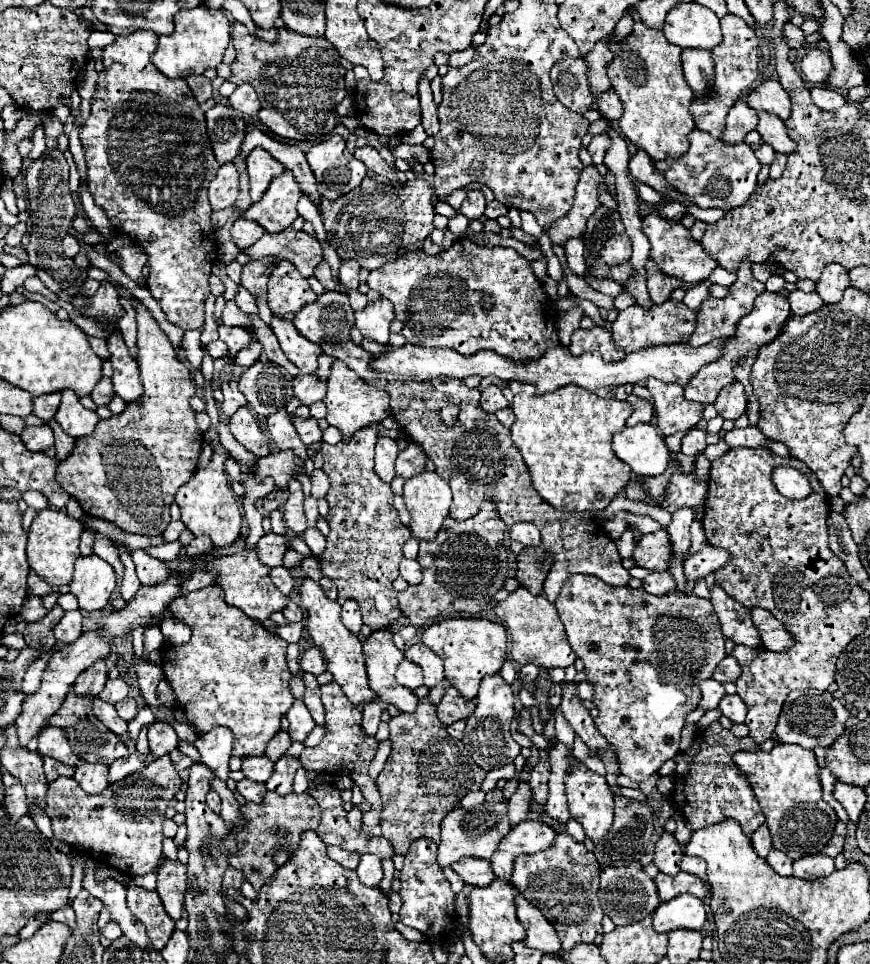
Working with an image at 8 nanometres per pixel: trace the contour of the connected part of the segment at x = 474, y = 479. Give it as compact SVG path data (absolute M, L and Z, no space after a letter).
M374 370L368 378L369 376L371 380L388 381L384 385L390 395L392 417L400 423L404 431L412 435L412 441L424 447L426 455L436 465L436 473L450 485L454 499L448 515L452 519L464 521L468 517L474 517L480 503L484 499L492 499L506 525L512 525L516 521L528 521L538 527L546 549L554 555L552 571L544 581L544 595L548 597L548 601L556 601L560 587L574 573L594 575L614 587L626 585L630 581L630 575L622 567L622 559L616 551L614 541L598 529L598 523L594 521L590 511L576 515L568 511L556 511L538 495L538 491L532 487L528 467L524 465L520 451L512 443L510 429L502 427L496 421L496 415L488 415L480 407L480 389L468 389L466 385L462 385L462 405L458 405L458 419L452 427L446 427L440 421L440 409L448 405L450 392L460 392L460 384L457 383L464 383L463 380L448 377L442 383L420 383L406 381L397 373Z

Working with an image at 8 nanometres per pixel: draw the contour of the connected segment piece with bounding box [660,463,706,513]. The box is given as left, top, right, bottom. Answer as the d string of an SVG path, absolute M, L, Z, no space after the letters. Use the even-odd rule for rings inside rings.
M674 463L674 473L670 479L670 485L666 487L664 499L660 501L660 507L666 509L668 513L674 513L676 509L682 507L698 507L704 505L706 501L706 483L698 483L696 475L684 475Z

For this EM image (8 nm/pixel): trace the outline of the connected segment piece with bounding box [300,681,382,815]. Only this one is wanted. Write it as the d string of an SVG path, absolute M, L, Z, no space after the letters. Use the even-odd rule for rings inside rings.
M334 681L322 685L320 693L322 693L322 705L326 709L326 733L324 733L324 739L320 741L320 745L316 745L312 749L306 747L302 751L300 763L302 763L304 769L312 769L316 773L328 773L328 775L334 775L334 777L340 777L340 775L350 777L362 789L364 799L370 803L372 815L380 815L380 807L382 807L380 793L376 793L376 783L368 777L368 767L370 767L370 761L376 755L378 743L374 741L374 737L364 739L360 735L362 707L352 707L352 703L346 701L344 693L340 691L340 687Z

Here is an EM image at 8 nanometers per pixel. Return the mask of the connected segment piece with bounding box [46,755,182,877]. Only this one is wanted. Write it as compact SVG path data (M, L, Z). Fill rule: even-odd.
M164 755L128 775L128 779L108 785L100 795L84 795L74 779L60 777L50 783L46 813L52 821L54 837L72 845L76 853L96 859L100 865L116 867L128 877L146 875L162 857L162 821L168 803L176 797L180 785L182 779L170 761L170 755Z

